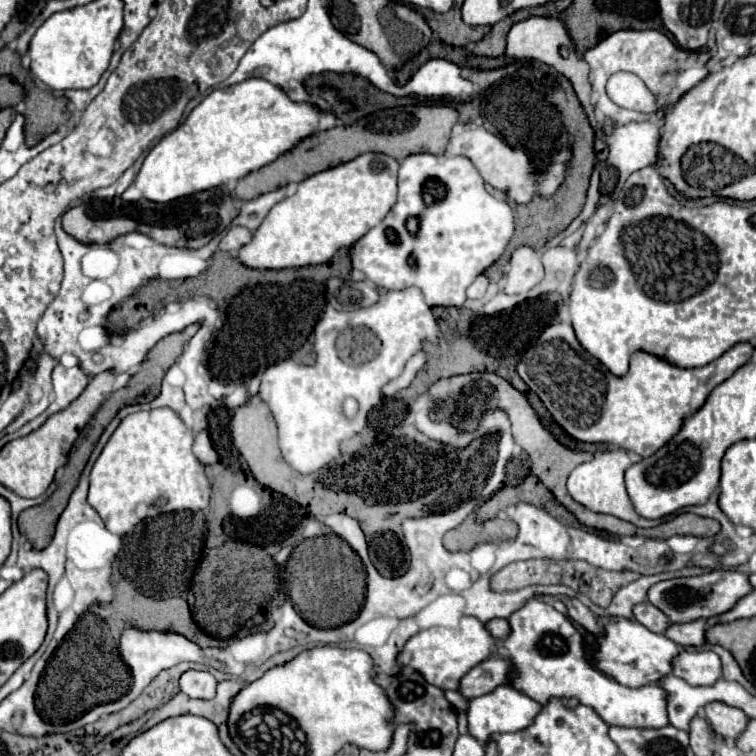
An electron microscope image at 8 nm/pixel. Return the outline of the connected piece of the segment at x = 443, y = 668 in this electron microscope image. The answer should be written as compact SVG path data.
M464 616L458 628L428 628L412 636L406 642L404 652L400 654L402 666L412 666L424 674L424 678L442 688L442 690L458 690L460 680L480 662L484 662L496 648L496 638L488 632L486 624L478 618Z

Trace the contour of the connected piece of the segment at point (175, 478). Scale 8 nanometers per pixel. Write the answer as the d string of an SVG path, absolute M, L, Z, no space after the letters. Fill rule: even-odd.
M156 408L148 412L134 412L126 416L110 436L100 458L90 472L88 504L100 514L112 534L128 534L144 518L176 510L206 510L210 498L210 482L204 474L204 464L192 452L194 434L174 410Z

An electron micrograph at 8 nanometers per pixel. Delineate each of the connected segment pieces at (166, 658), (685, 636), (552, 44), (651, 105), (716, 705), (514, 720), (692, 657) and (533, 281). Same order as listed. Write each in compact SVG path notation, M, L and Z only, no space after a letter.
M128 628L122 634L122 638L120 638L120 656L122 656L124 664L130 668L128 676L132 676L132 688L128 688L128 692L124 692L124 696L120 696L120 700L116 700L116 704L102 704L100 708L92 708L92 712L88 712L88 716L84 716L84 720L80 720L80 728L90 724L90 722L94 722L94 720L98 720L104 714L112 714L112 712L122 710L128 702L132 702L138 694L142 694L144 686L148 686L156 678L156 674L160 674L166 668L172 668L172 666L176 666L180 662L198 662L198 664L206 666L206 650L202 650L200 646L190 642L188 638L184 638L180 634L142 632L142 630L134 630L134 628Z
M694 620L692 624L678 624L678 636L674 638L680 646L704 646L706 644L706 620Z
M528 18L528 20L522 20L522 22L516 22L510 32L508 32L506 38L506 56L512 56L514 59L524 59L538 62L544 62L552 70L564 74L576 94L578 94L578 100L592 124L592 128L598 126L596 118L594 118L594 110L592 110L592 104L590 104L590 84L588 84L588 64L584 64L584 60L580 58L580 54L576 52L564 24L558 20L558 18Z
M617 72L608 80L608 96L622 108L632 108L640 112L656 110L656 98L648 92L646 84L633 73Z
M710 702L704 706L706 720L710 728L724 736L724 738L738 738L748 724L748 716L734 706L728 706L724 702Z
M500 686L494 692L484 694L480 698L474 698L470 702L468 728L470 728L470 734L480 744L486 744L492 734L498 734L498 732L518 732L522 728L528 728L530 724L534 724L534 718L540 714L542 708L544 708L542 704L538 704L532 698L528 698L526 694L522 694L514 686Z
M680 652L674 660L674 676L686 680L692 686L712 686L722 678L720 656L704 652Z
M528 246L518 248L510 258L510 270L506 274L506 294L522 294L534 288L544 278L540 254Z

